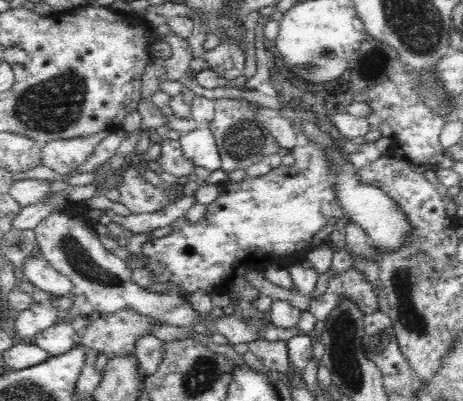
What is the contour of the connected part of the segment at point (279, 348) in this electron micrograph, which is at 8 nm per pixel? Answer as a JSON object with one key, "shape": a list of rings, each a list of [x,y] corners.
{"shape":[[[257,339],[255,342],[249,342],[248,345],[249,351],[259,359],[265,368],[285,375],[292,374],[287,341],[269,342],[269,340]]]}

